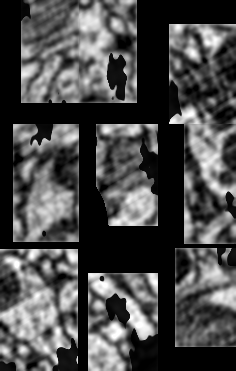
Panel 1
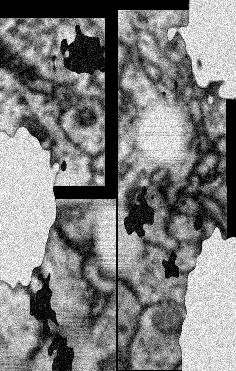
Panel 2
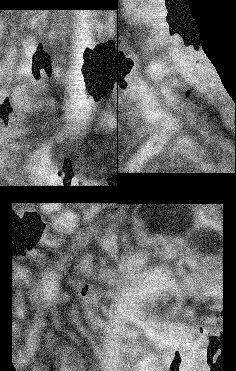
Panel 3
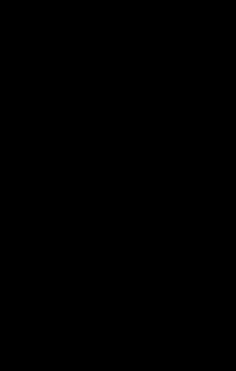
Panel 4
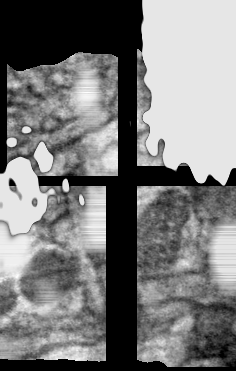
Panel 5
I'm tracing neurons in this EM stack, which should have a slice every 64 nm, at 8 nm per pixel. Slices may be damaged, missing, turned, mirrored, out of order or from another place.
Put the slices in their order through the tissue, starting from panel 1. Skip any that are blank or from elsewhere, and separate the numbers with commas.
1, 5, 3, 2

